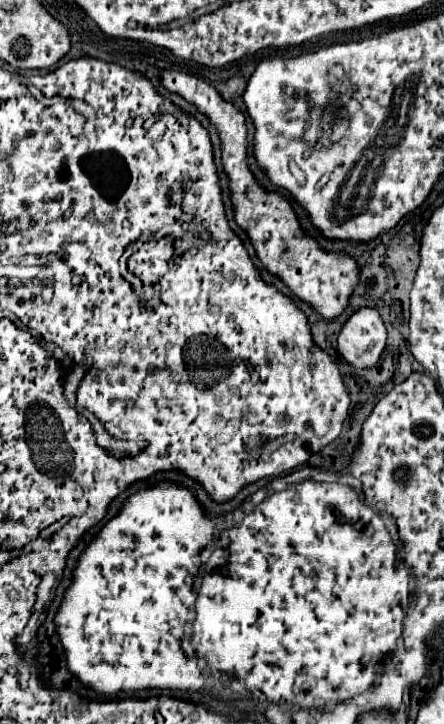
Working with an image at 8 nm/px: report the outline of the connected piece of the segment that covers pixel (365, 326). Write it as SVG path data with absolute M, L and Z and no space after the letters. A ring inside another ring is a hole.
M360 309L342 327L338 351L346 363L368 369L374 367L386 347L386 327L376 309Z

